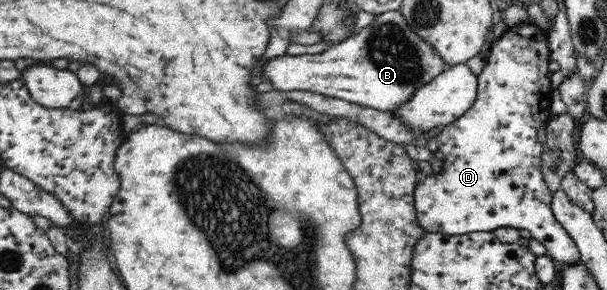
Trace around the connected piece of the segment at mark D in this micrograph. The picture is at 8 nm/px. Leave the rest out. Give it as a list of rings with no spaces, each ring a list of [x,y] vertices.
[[[521,21],[517,25],[509,27],[503,35],[497,39],[490,39],[490,47],[488,55],[485,57],[485,65],[482,73],[477,76],[478,87],[476,99],[473,105],[453,123],[440,128],[439,133],[433,137],[436,146],[443,153],[442,167],[439,172],[431,173],[425,177],[421,176],[413,191],[413,201],[416,210],[417,224],[429,233],[444,233],[444,234],[464,234],[471,232],[492,232],[499,228],[515,228],[518,230],[527,229],[531,232],[533,238],[537,239],[545,245],[548,253],[553,259],[561,261],[562,264],[573,265],[573,261],[581,259],[579,248],[573,238],[569,236],[556,220],[552,212],[551,201],[552,191],[546,185],[544,175],[542,174],[542,153],[543,144],[537,139],[537,132],[546,127],[546,123],[550,119],[551,111],[551,95],[555,92],[551,82],[552,72],[549,70],[549,61],[551,50],[549,47],[548,36],[545,30],[537,27],[535,24],[528,21]]]

